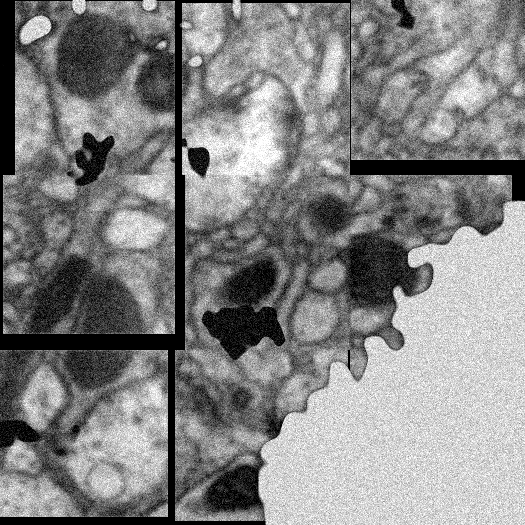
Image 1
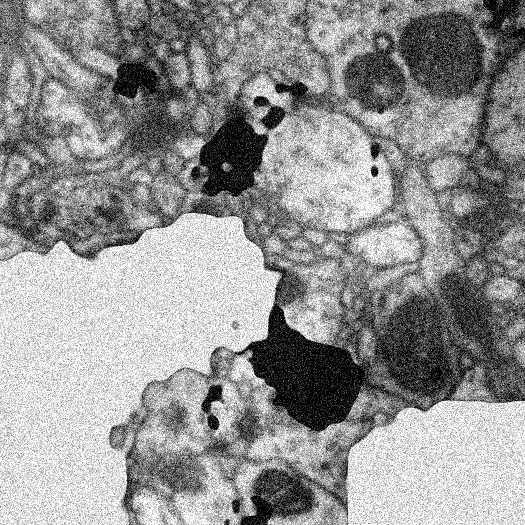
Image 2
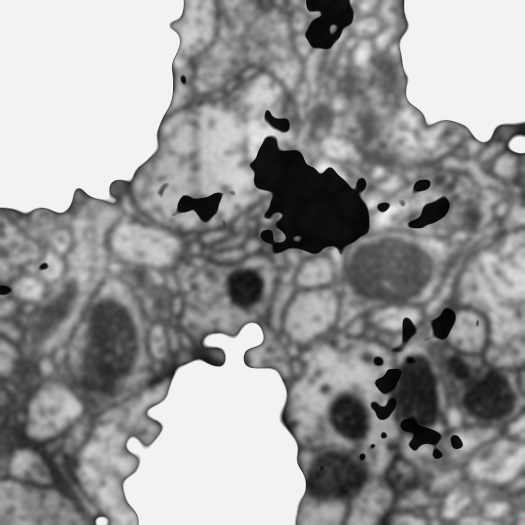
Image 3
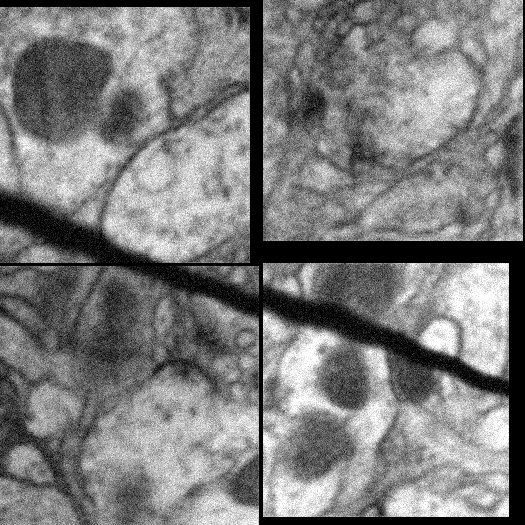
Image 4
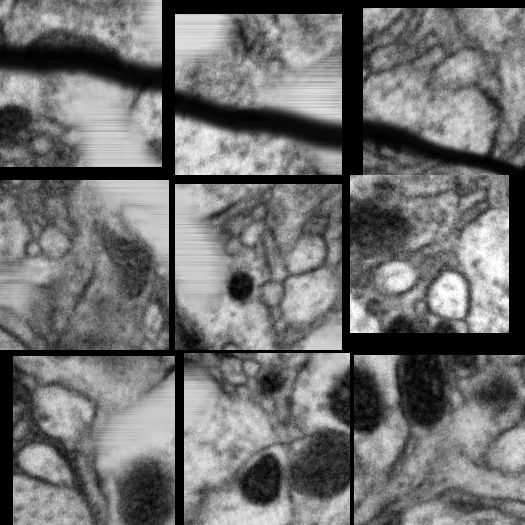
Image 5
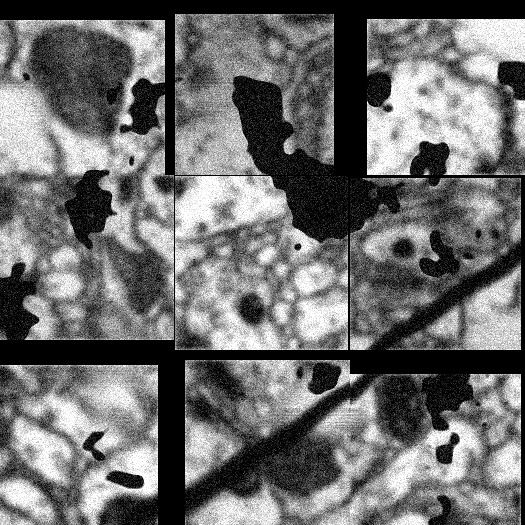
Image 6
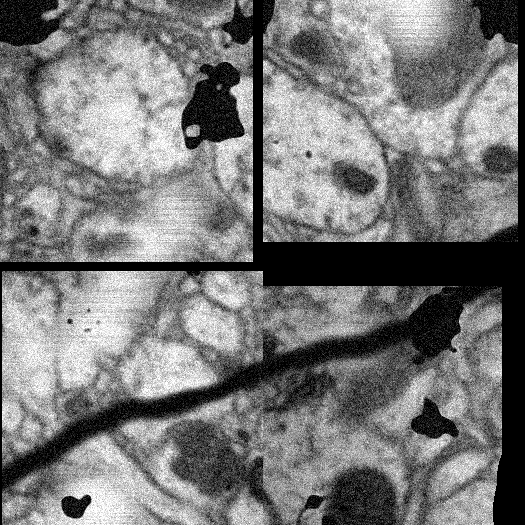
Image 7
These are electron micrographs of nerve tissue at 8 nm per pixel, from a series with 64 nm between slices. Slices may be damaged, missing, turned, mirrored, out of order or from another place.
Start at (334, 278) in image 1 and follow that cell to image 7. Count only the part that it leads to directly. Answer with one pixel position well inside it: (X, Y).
(229, 290)

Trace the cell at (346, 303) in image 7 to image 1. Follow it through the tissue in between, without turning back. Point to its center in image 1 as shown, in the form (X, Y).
(125, 230)

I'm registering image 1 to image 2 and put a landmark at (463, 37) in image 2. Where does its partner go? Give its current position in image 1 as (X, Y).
(76, 38)

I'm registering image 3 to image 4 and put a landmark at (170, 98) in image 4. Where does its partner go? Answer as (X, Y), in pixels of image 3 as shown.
(192, 73)

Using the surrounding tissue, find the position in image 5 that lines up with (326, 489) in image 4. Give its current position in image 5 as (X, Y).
(345, 506)

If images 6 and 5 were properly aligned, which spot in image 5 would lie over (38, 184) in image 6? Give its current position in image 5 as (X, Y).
(23, 149)

